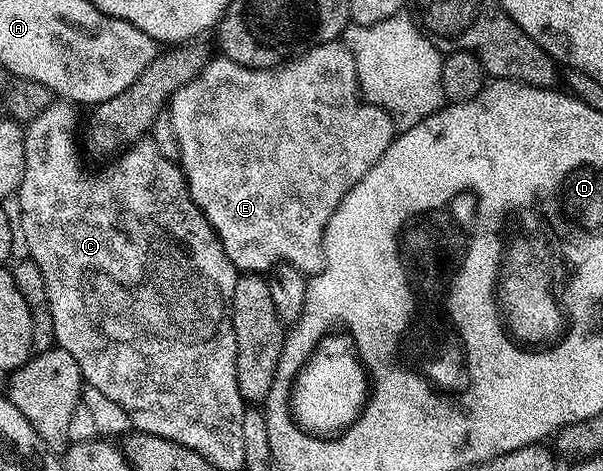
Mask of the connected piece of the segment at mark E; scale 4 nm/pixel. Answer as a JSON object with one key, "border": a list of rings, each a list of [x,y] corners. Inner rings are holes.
{"border":[[[341,40],[310,46],[271,70],[247,68],[243,64],[235,64],[224,56],[210,57],[209,63],[203,68],[203,72],[199,72],[199,76],[195,76],[195,80],[183,84],[173,93],[167,107],[167,117],[177,137],[179,165],[185,173],[185,183],[191,200],[203,212],[203,216],[217,234],[227,260],[231,260],[231,264],[238,272],[251,274],[268,272],[281,262],[299,268],[307,276],[320,272],[322,266],[326,265],[325,229],[335,208],[339,208],[343,196],[347,196],[347,192],[351,192],[351,188],[355,188],[355,184],[359,184],[359,180],[363,180],[363,176],[367,176],[367,172],[375,168],[375,164],[381,159],[383,152],[387,152],[395,137],[393,117],[383,108],[373,106],[361,97],[355,56],[349,51],[348,45]]]}

